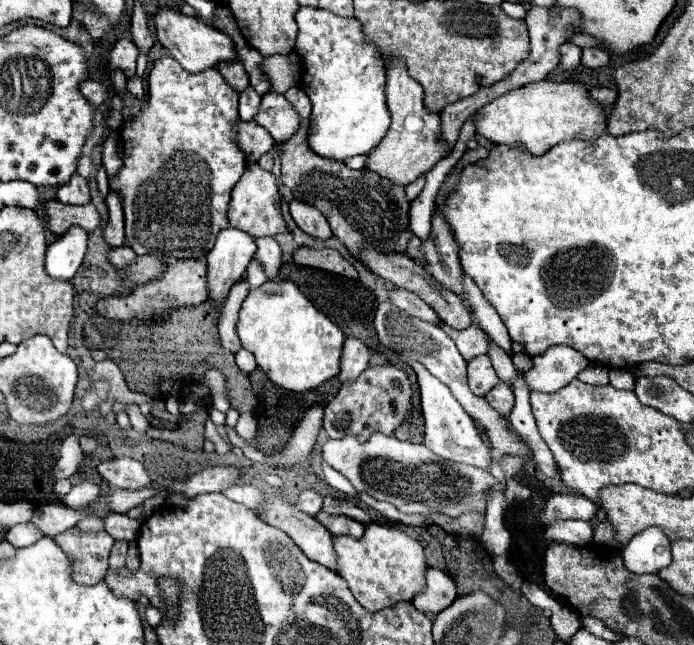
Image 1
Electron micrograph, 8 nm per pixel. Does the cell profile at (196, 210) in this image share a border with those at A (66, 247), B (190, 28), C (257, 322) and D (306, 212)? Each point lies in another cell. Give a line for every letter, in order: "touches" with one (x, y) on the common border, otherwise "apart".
A: apart
B: touches (186, 69)
C: apart
D: apart

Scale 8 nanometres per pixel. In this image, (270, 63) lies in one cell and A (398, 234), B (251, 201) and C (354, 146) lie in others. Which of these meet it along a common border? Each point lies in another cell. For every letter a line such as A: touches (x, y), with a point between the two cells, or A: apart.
A: touches (289, 87)
B: apart
C: touches (299, 75)

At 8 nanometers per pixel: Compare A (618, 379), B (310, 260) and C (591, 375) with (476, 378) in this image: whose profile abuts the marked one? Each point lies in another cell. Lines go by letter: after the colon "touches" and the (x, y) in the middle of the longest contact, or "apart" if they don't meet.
A: apart
B: apart
C: apart

